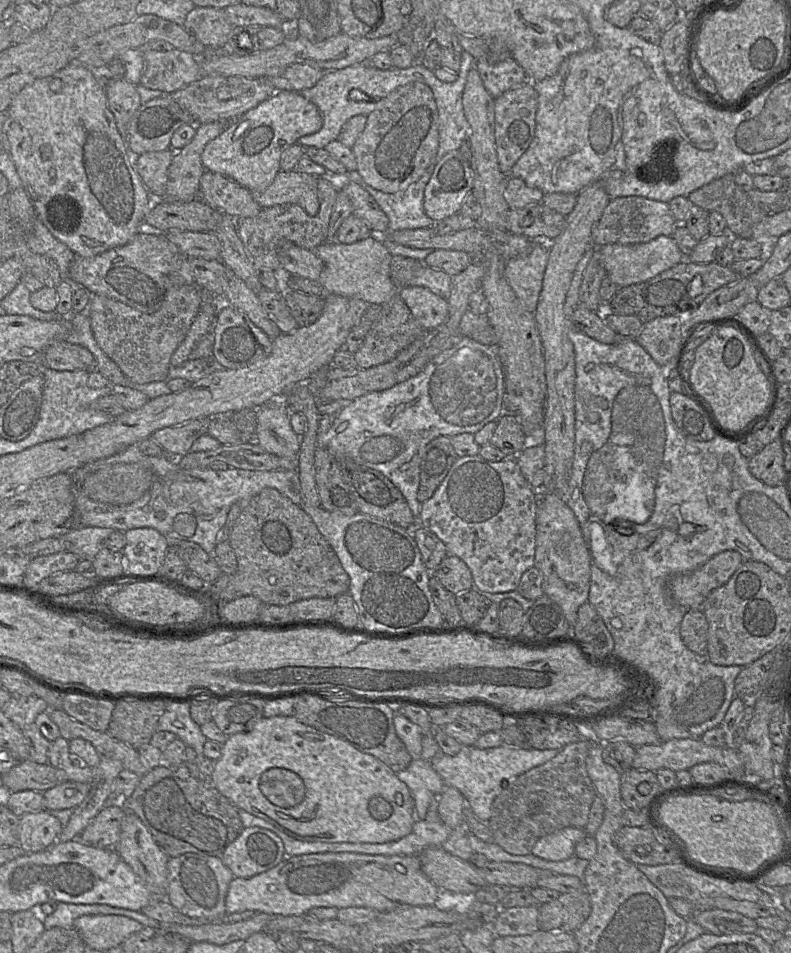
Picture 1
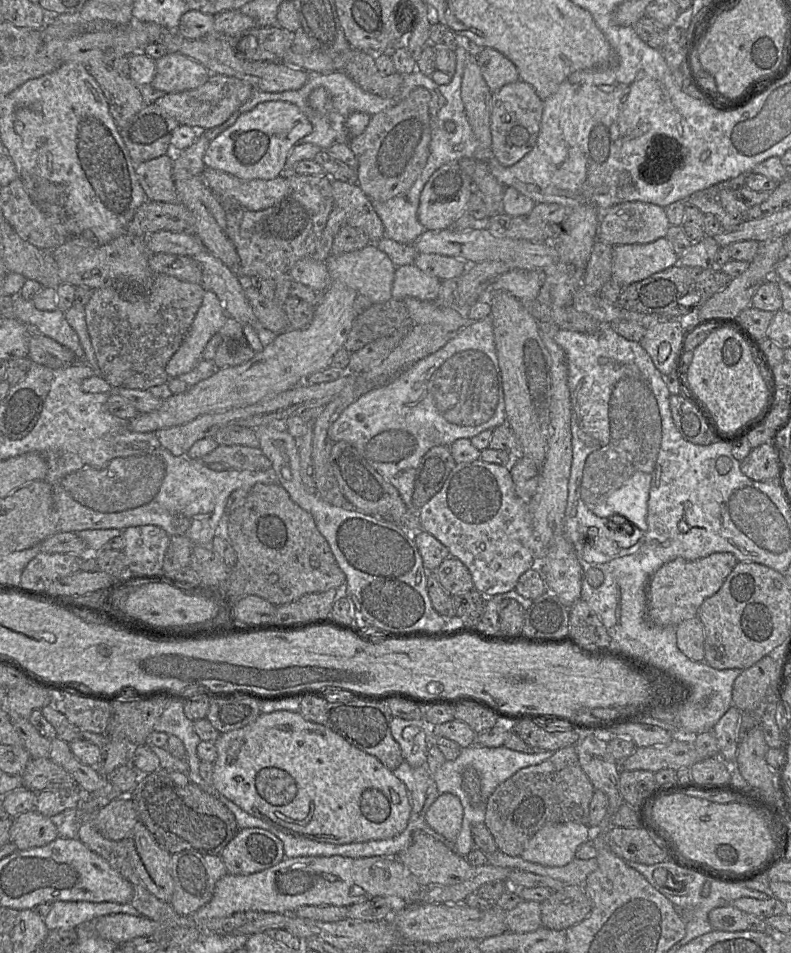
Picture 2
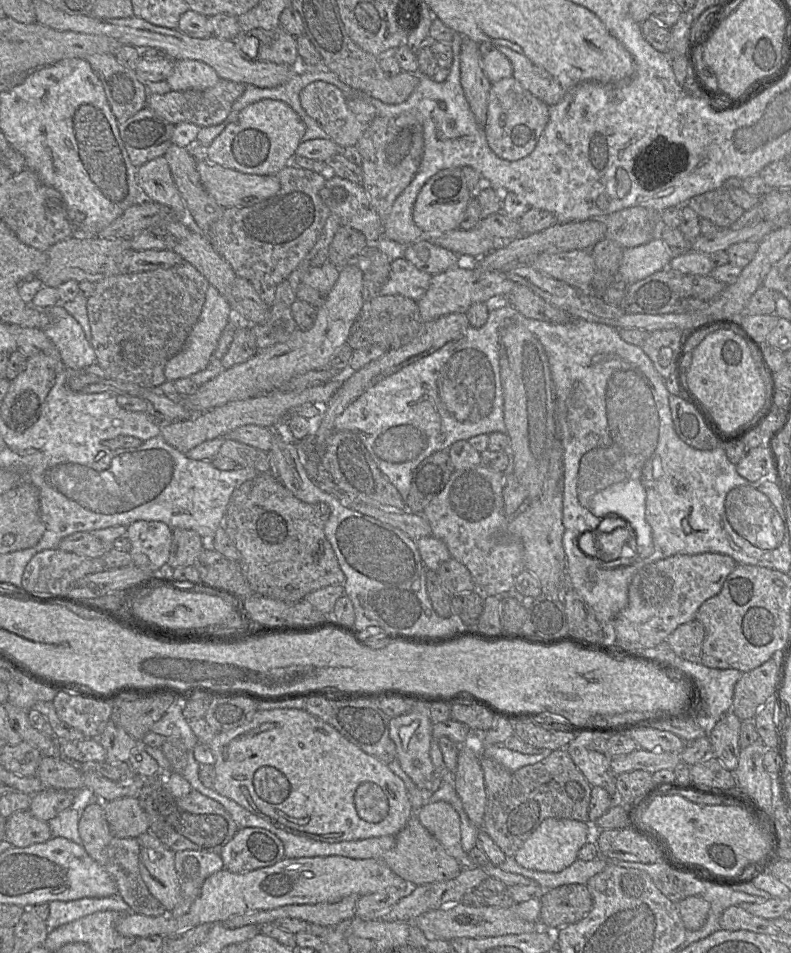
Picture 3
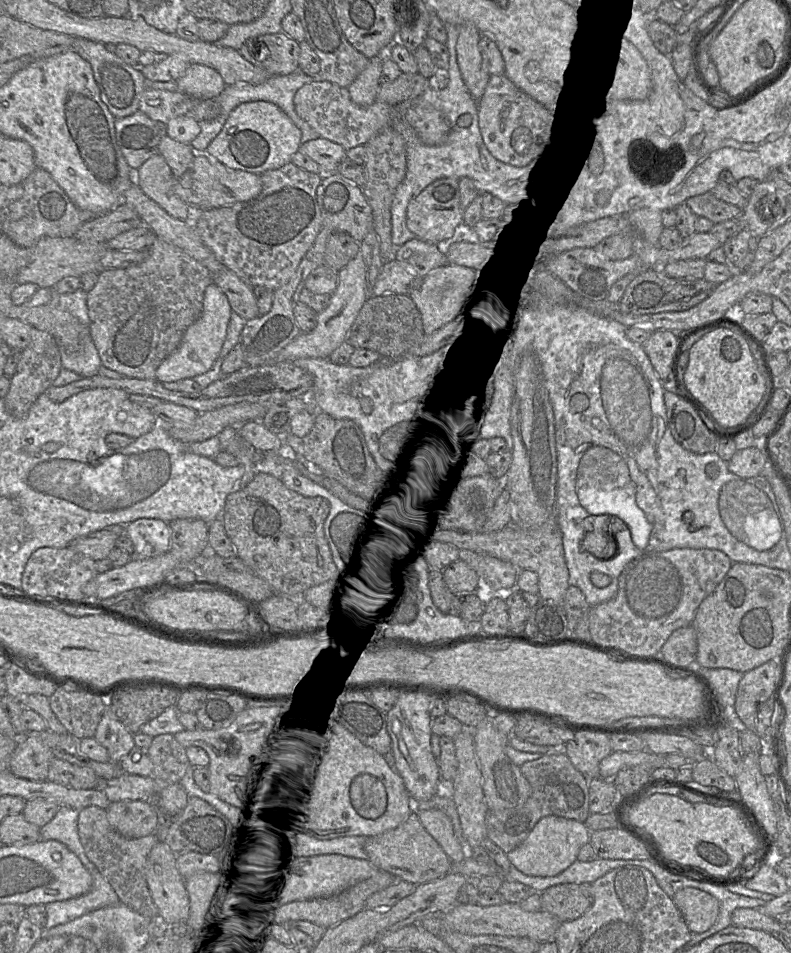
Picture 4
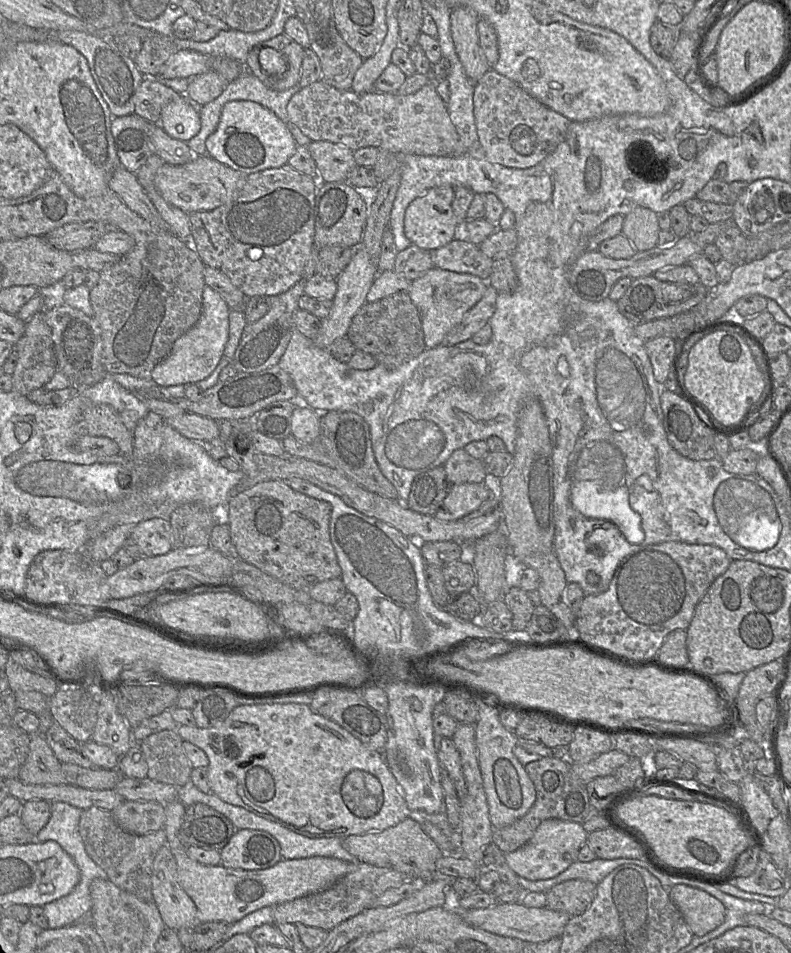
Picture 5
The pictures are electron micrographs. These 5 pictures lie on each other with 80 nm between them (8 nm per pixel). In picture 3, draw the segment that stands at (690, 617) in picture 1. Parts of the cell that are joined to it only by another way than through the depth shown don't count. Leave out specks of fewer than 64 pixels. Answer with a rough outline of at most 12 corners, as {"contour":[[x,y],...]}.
{"contour":[[679,625],[666,639],[680,658],[700,662],[704,626]]}

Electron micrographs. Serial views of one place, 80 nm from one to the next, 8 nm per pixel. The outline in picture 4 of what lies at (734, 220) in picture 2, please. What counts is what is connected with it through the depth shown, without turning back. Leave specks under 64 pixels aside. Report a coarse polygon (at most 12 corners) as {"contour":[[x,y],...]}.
{"contour":[[711,192],[685,203],[714,224],[735,218],[742,209]]}

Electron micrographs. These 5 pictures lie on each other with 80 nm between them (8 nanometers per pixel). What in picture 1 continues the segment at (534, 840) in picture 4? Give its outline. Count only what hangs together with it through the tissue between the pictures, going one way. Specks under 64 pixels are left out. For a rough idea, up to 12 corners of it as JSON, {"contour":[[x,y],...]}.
{"contour":[[565,827],[541,837],[531,854],[564,861],[586,836]]}

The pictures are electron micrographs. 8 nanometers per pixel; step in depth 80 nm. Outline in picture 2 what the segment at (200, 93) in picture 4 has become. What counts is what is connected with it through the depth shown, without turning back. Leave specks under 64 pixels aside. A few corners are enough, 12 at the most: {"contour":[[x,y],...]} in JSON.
{"contour":[[181,53],[155,60],[151,86],[166,93],[203,85],[210,72]]}

